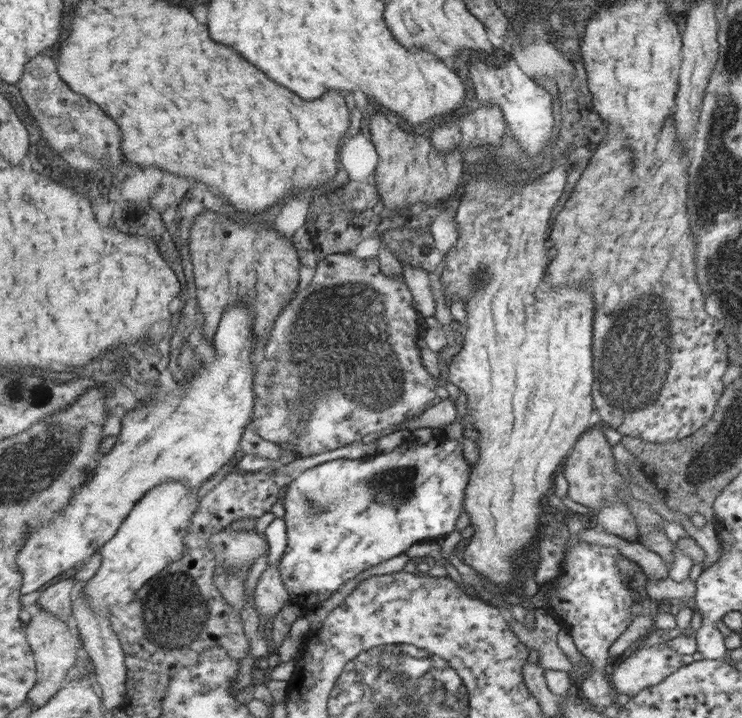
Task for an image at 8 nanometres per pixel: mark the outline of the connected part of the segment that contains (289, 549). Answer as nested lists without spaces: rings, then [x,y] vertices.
[[[410,437],[397,446],[392,452],[383,452],[373,456],[366,456],[362,459],[342,459],[330,460],[323,464],[318,464],[313,468],[307,469],[299,473],[290,484],[288,484],[284,492],[284,523],[286,523],[287,546],[284,550],[281,560],[279,560],[279,570],[282,576],[286,591],[290,593],[291,601],[298,603],[303,611],[314,610],[322,602],[330,598],[334,591],[338,591],[340,586],[347,583],[350,579],[358,576],[360,573],[376,566],[388,558],[394,558],[401,555],[406,548],[414,546],[416,543],[426,542],[428,540],[439,541],[445,538],[450,532],[454,531],[458,516],[462,512],[464,506],[464,498],[466,498],[466,486],[469,485],[472,476],[472,466],[468,466],[464,452],[462,452],[462,444],[458,440],[447,439],[438,441],[432,439],[424,444],[419,444],[414,437]]]

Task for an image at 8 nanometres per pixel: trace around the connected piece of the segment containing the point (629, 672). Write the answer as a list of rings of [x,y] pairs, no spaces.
[[[666,643],[653,646],[646,645],[637,653],[626,653],[615,666],[614,672],[608,680],[616,695],[636,696],[642,690],[656,686],[665,681],[667,677],[670,677],[670,674],[676,673],[676,670],[682,666],[682,656],[683,654],[670,650]]]

